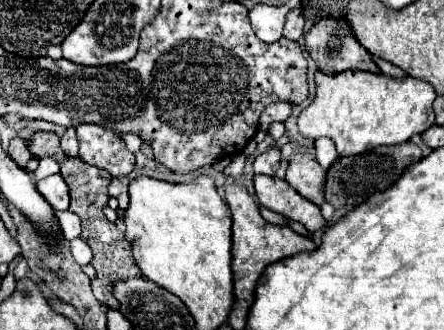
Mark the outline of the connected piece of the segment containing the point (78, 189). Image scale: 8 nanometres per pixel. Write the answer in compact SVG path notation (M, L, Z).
M39 131L35 133L35 137L29 141L29 149L33 153L33 157L51 157L61 165L61 175L65 179L65 183L69 185L69 194L71 198L71 207L69 211L81 217L82 231L80 238L93 249L93 267L97 269L97 277L91 281L93 287L93 295L107 307L117 307L117 301L111 293L113 281L117 279L129 279L129 277L141 277L141 271L137 269L137 265L133 263L133 255L131 255L131 243L127 243L123 231L119 231L111 221L107 221L107 217L103 215L103 207L107 205L107 187L111 181L111 175L99 167L91 167L87 163L83 163L79 157L67 157L61 151L59 139L53 133L45 133Z

